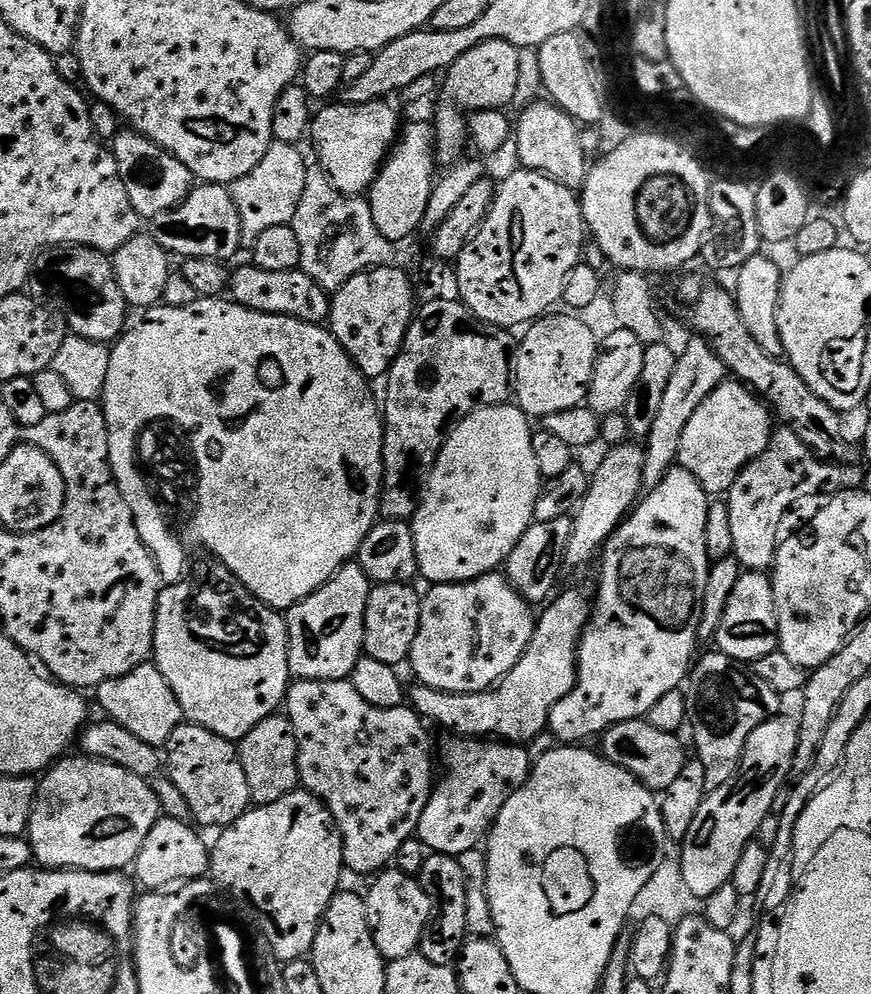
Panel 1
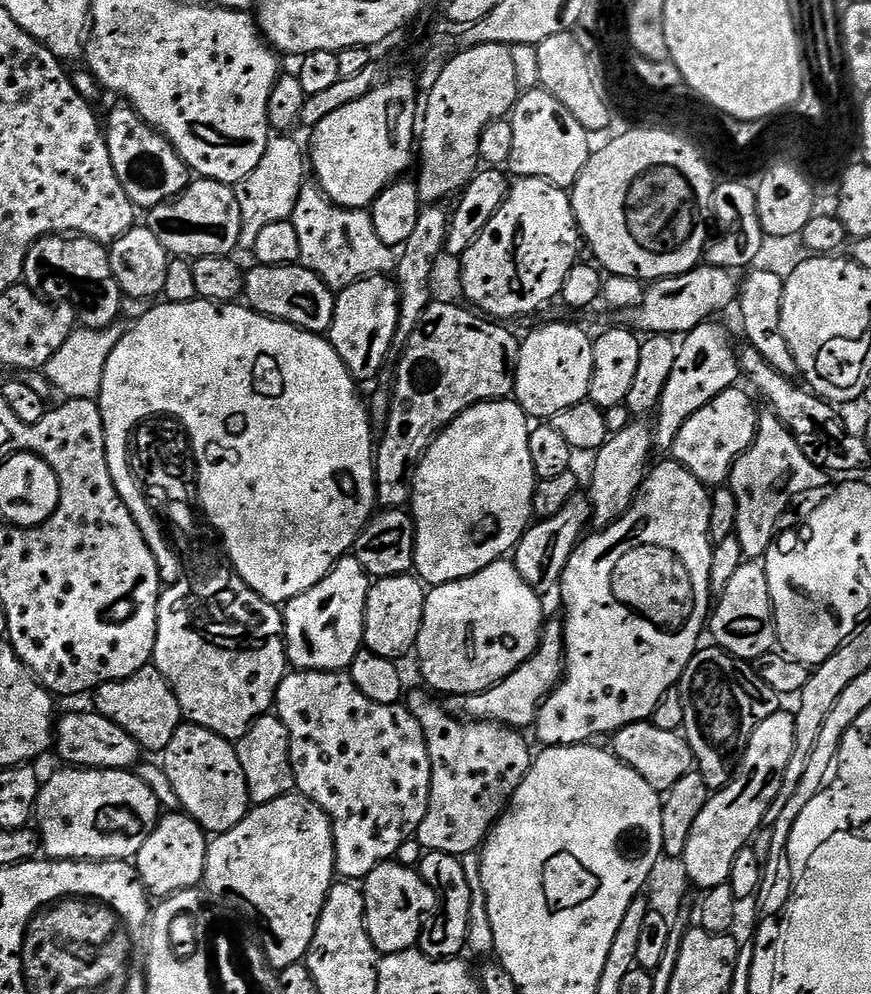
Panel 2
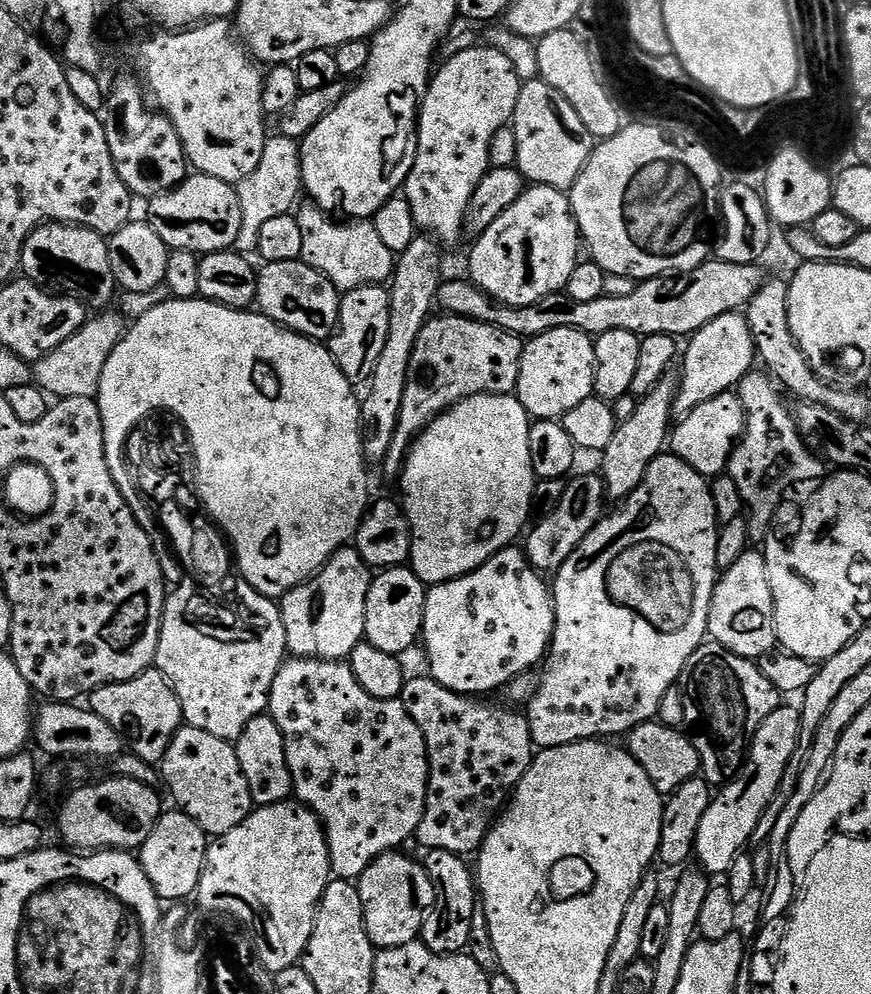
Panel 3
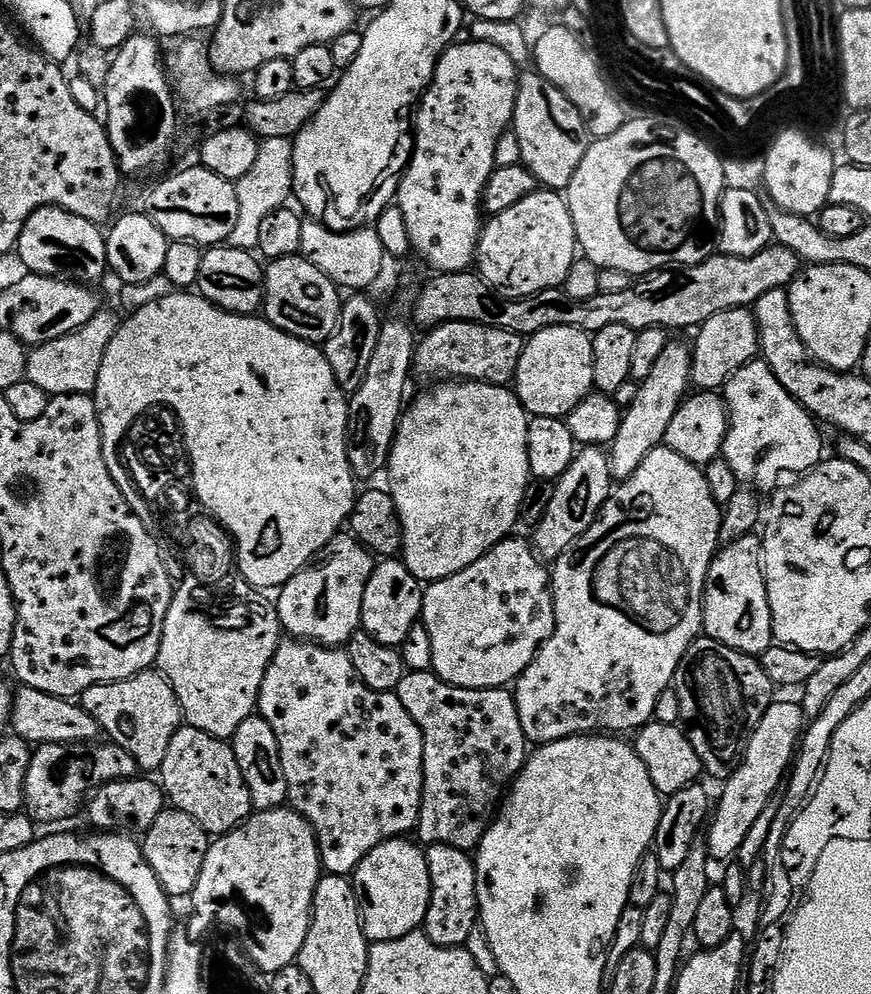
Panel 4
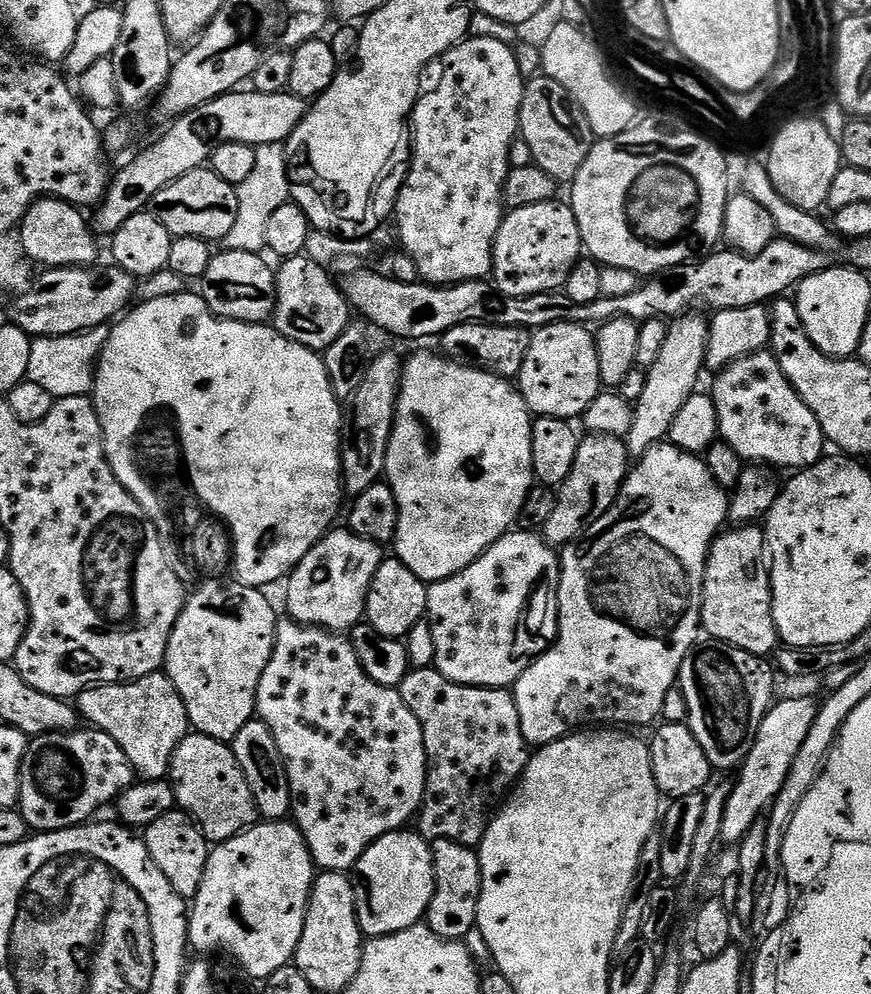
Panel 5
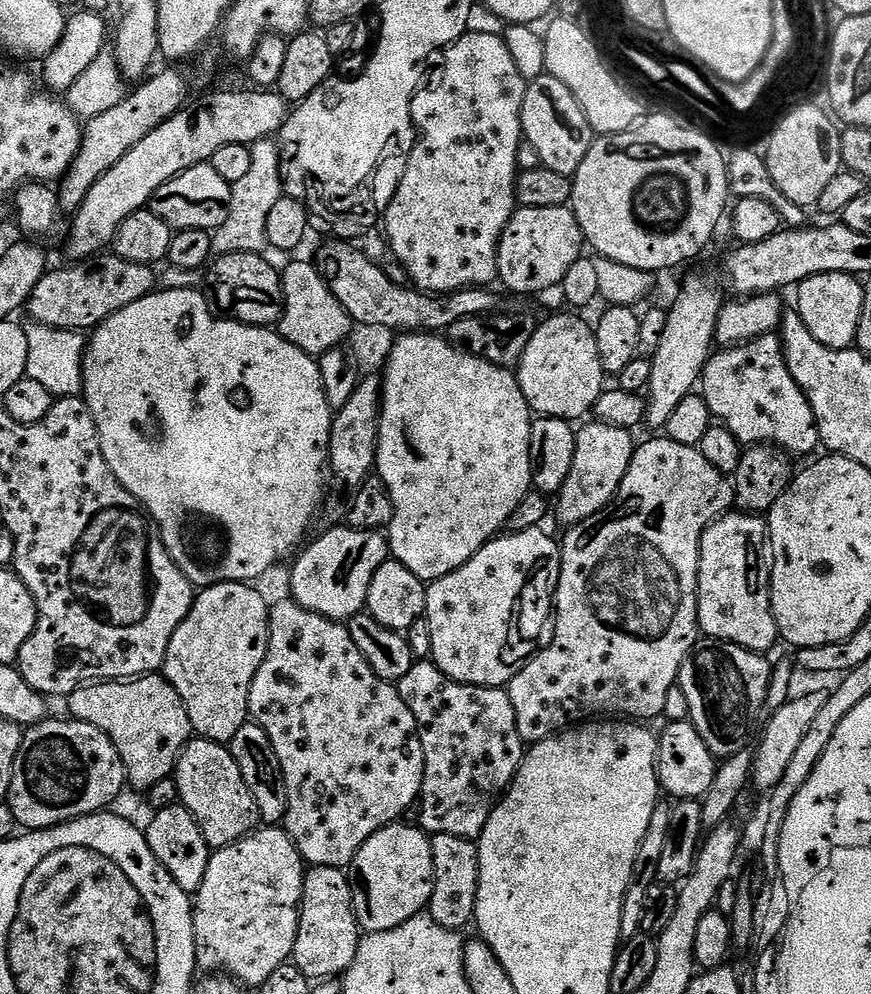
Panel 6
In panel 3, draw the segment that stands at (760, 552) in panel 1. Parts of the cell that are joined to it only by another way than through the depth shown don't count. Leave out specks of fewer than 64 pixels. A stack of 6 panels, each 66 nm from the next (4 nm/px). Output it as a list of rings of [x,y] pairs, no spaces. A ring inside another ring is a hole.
[[[751,370],[739,382],[738,395],[744,407],[744,435],[728,459],[726,469],[726,475],[734,478],[738,494],[744,499],[748,535],[758,542],[763,541],[773,527],[772,519],[776,516],[780,495],[791,484],[800,484],[803,480],[819,481],[826,472],[825,465],[804,443],[803,436],[796,428],[793,413],[780,397],[781,389],[771,376],[760,372]]]

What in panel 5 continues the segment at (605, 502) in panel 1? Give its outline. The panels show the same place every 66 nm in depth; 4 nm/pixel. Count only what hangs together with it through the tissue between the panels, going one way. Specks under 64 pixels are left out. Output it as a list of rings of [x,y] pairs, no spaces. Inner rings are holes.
[[[696,314],[677,316],[669,323],[662,351],[651,368],[647,369],[646,390],[642,390],[642,398],[634,401],[634,426],[630,426],[630,434],[626,438],[629,457],[639,458],[661,443],[667,437],[670,425],[678,410],[682,410],[686,398],[697,391],[700,371],[704,372],[706,368],[709,321],[692,315]]]

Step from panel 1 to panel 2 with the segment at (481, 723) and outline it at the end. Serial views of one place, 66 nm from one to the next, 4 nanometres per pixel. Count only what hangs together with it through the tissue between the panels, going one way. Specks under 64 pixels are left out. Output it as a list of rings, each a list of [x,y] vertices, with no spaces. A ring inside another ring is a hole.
[[[549,619],[544,631],[540,633],[540,641],[530,658],[514,670],[502,682],[478,694],[469,696],[448,696],[446,707],[454,716],[466,720],[499,720],[502,724],[510,724],[514,728],[528,730],[536,723],[536,715],[540,704],[564,679],[564,626],[559,619]]]

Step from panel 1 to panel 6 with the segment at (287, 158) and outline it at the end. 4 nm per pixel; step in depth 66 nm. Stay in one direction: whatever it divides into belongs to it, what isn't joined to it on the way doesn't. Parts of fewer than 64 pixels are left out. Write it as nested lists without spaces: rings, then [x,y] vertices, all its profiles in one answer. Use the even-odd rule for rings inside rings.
[[[269,138],[251,145],[251,150],[250,167],[244,177],[232,185],[230,218],[212,233],[212,250],[217,257],[235,252],[263,253],[268,248],[266,217],[284,195],[284,184],[280,180],[280,145]]]

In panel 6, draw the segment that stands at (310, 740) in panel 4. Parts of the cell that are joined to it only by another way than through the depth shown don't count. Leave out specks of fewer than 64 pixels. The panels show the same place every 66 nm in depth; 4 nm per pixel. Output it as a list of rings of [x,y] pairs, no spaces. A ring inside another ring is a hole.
[[[291,598],[280,600],[271,605],[268,614],[268,629],[270,630],[270,642],[266,650],[266,658],[250,686],[250,698],[248,699],[248,715],[262,730],[266,730],[266,738],[270,738],[270,746],[274,746],[274,754],[278,754],[278,762],[282,766],[282,774],[286,782],[286,794],[288,795],[288,809],[282,821],[282,827],[288,837],[294,842],[294,846],[300,851],[300,857],[305,865],[314,868],[339,868],[347,869],[352,863],[354,854],[380,828],[388,824],[397,823],[400,816],[408,807],[415,805],[420,798],[420,787],[424,781],[424,751],[420,734],[416,730],[414,714],[410,714],[410,706],[402,702],[399,687],[395,683],[378,678],[366,662],[362,650],[354,646],[354,638],[350,638],[350,630],[347,623],[331,620],[322,614],[314,614],[306,610],[301,604]]]

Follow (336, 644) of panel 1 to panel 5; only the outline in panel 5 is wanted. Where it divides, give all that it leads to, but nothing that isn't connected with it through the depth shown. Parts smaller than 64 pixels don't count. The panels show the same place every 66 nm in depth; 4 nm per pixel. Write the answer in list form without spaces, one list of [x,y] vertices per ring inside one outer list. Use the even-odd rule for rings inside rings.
[[[350,530],[336,531],[329,531],[327,536],[323,536],[314,546],[314,550],[310,550],[310,554],[306,554],[306,558],[302,558],[302,562],[298,562],[298,566],[292,569],[287,577],[287,615],[297,620],[299,624],[311,624],[314,628],[344,634],[365,619],[364,607],[370,590],[370,582],[374,582],[374,574],[378,574],[378,566],[386,556],[385,553],[380,553],[383,552],[381,545],[372,540],[355,536]]]

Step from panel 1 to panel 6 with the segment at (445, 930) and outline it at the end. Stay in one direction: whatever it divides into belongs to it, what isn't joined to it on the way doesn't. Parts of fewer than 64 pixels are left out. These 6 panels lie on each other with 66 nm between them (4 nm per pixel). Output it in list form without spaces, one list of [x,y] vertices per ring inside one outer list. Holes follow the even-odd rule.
[[[438,834],[431,837],[432,853],[434,854],[434,890],[426,909],[427,915],[438,922],[438,926],[453,930],[464,930],[473,923],[476,914],[476,895],[480,885],[480,849],[473,841],[458,838],[454,834]]]

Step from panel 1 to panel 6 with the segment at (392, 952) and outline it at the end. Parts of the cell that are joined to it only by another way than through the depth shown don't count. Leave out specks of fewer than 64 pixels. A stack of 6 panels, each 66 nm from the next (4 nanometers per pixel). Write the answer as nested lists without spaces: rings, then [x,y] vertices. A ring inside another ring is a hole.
[[[397,822],[380,828],[354,854],[352,863],[346,869],[346,875],[352,891],[352,909],[356,921],[365,933],[394,930],[410,918],[421,915],[427,909],[434,890],[434,854],[429,833],[419,826]]]

